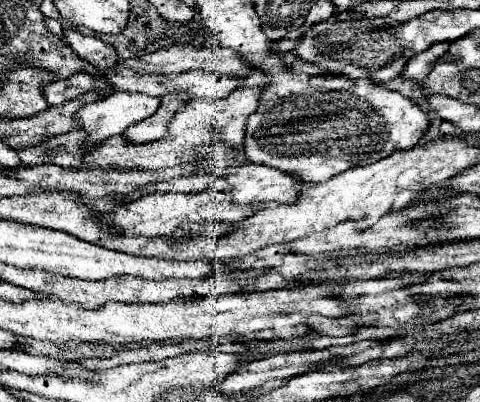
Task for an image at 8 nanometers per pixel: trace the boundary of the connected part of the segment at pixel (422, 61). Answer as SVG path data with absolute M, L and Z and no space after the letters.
M439 42L439 44L431 46L429 50L425 50L425 52L421 52L421 54L415 54L415 56L407 62L405 70L401 72L401 78L411 80L413 84L421 84L423 78L431 72L433 62L435 62L441 54L445 54L447 48L449 48L449 42Z

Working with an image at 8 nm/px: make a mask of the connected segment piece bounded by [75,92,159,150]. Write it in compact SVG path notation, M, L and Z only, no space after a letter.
M113 92L109 96L105 96L103 100L85 104L83 108L77 110L75 114L75 122L81 126L79 130L85 134L83 140L83 150L91 150L91 146L95 146L95 142L103 142L103 138L111 138L111 136L121 136L123 130L127 130L131 124L145 120L147 116L155 114L155 110L159 108L159 98L147 96L147 94L131 94L131 92Z

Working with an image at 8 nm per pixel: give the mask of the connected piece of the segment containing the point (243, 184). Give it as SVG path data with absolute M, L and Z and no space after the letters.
M247 162L247 166L231 166L231 170L227 170L225 182L231 186L229 194L231 198L235 198L235 206L267 206L271 202L295 202L301 190L301 182L297 182L289 174L251 162Z

